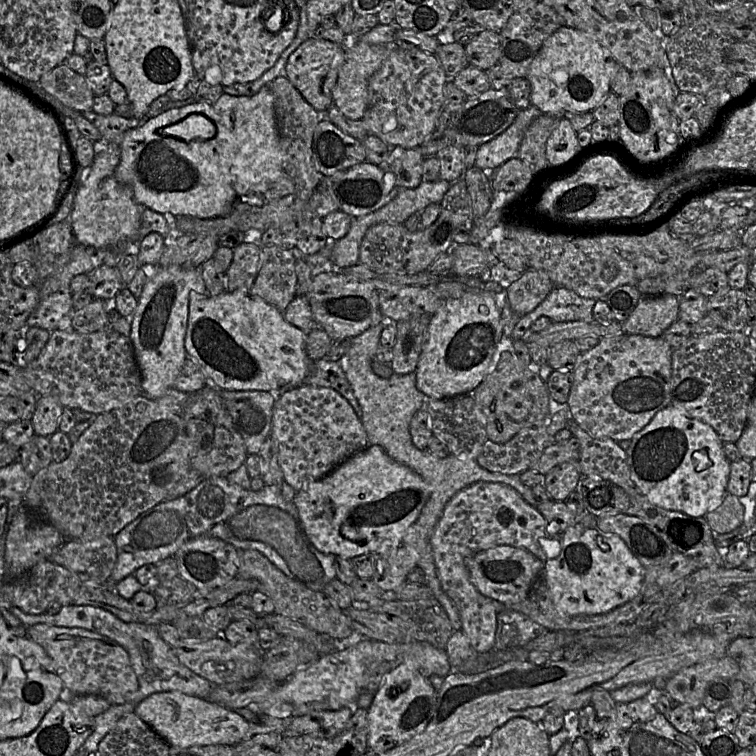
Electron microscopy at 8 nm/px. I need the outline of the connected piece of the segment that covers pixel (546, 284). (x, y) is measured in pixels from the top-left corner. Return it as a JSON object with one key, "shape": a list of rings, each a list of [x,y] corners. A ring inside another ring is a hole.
{"shape":[[[527,269],[507,287],[506,298],[511,309],[523,316],[534,310],[554,287],[546,272]]]}

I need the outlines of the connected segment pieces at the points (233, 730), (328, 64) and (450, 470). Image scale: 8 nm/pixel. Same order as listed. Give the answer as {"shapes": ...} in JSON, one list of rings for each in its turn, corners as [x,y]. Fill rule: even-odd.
{"shapes":[[[[176,691],[151,694],[136,705],[134,713],[170,746],[180,748],[236,745],[254,735],[252,726],[257,722],[247,720],[240,711]]],[[[309,38],[289,56],[284,75],[303,98],[318,112],[326,112],[333,104],[332,90],[336,84],[339,68],[345,57],[346,47],[328,40]]],[[[385,321],[370,327],[360,335],[351,339],[348,351],[338,361],[349,381],[353,393],[362,410],[361,423],[367,434],[369,445],[381,446],[386,454],[395,462],[404,465],[418,474],[430,487],[430,496],[423,507],[418,519],[407,530],[403,542],[412,548],[415,561],[425,576],[425,585],[431,590],[433,597],[440,603],[447,614],[454,631],[461,631],[459,613],[442,590],[434,563],[430,538],[447,502],[460,490],[477,482],[499,483],[516,490],[531,506],[536,508],[538,501],[531,489],[523,485],[517,476],[489,472],[479,466],[476,460],[449,455],[446,458],[437,458],[427,450],[420,450],[412,443],[410,422],[414,414],[424,409],[428,400],[432,399],[419,391],[416,387],[416,374],[396,374],[384,379],[377,376],[371,362],[380,345],[380,335]]]]}

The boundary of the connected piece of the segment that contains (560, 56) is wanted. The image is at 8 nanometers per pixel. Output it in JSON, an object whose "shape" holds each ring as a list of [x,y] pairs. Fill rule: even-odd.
{"shape":[[[566,26],[556,30],[543,44],[526,78],[531,83],[530,102],[545,115],[593,111],[611,90],[618,62],[609,50],[585,32]]]}

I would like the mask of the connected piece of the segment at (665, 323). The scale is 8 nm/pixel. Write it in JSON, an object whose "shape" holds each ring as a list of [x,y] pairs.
{"shape":[[[671,294],[642,296],[628,319],[622,323],[622,332],[629,335],[661,337],[678,320],[680,297]]]}

